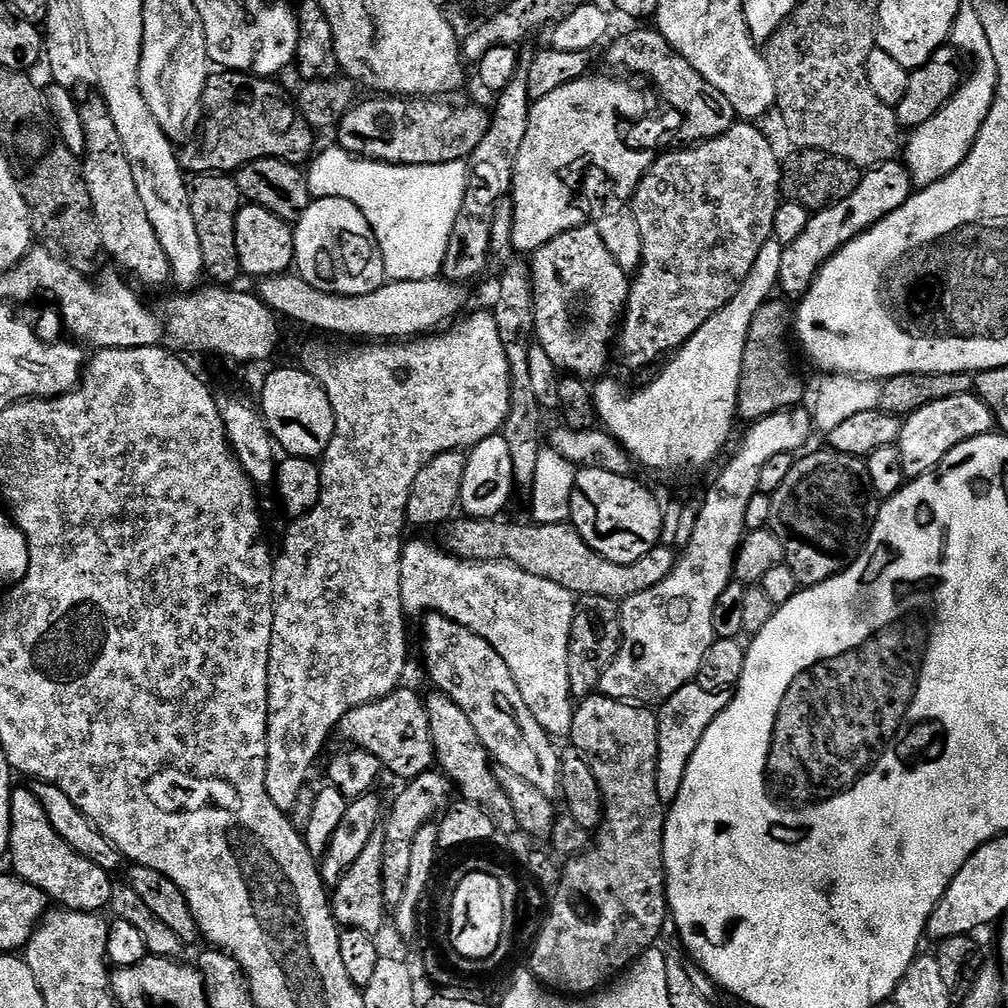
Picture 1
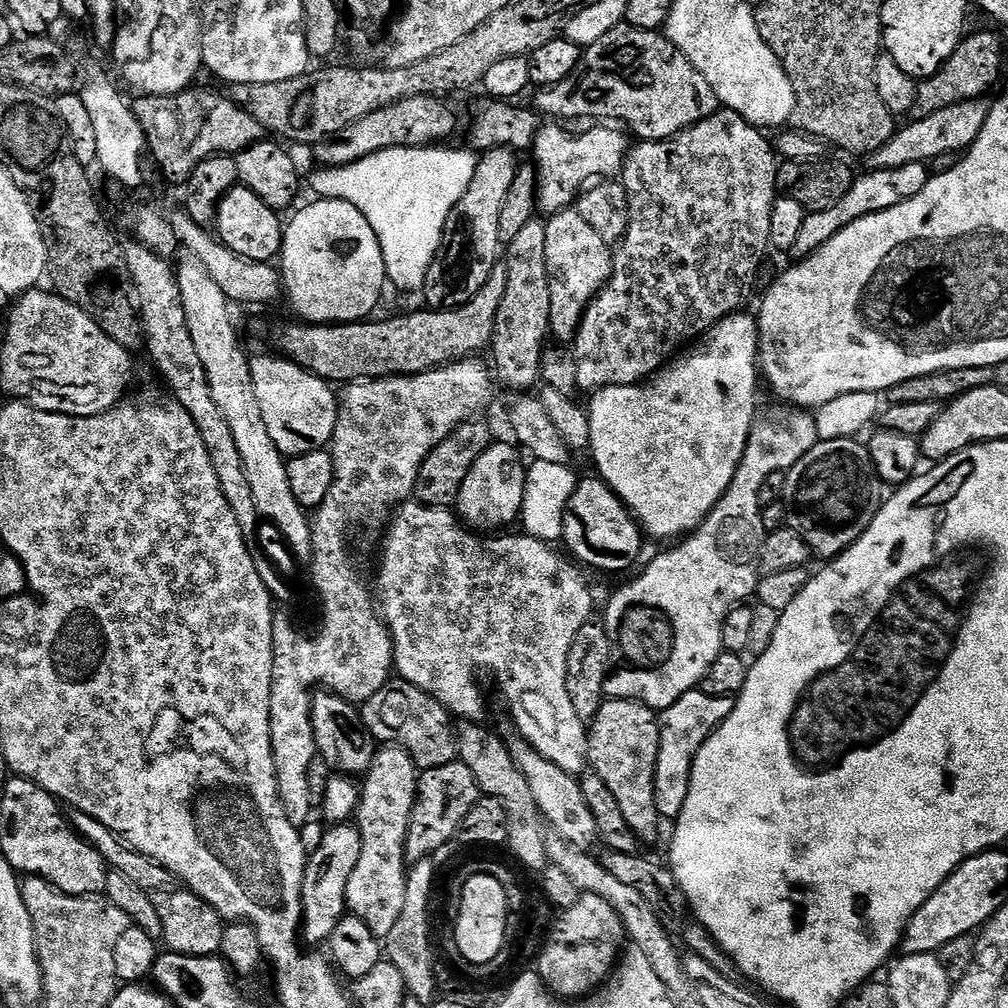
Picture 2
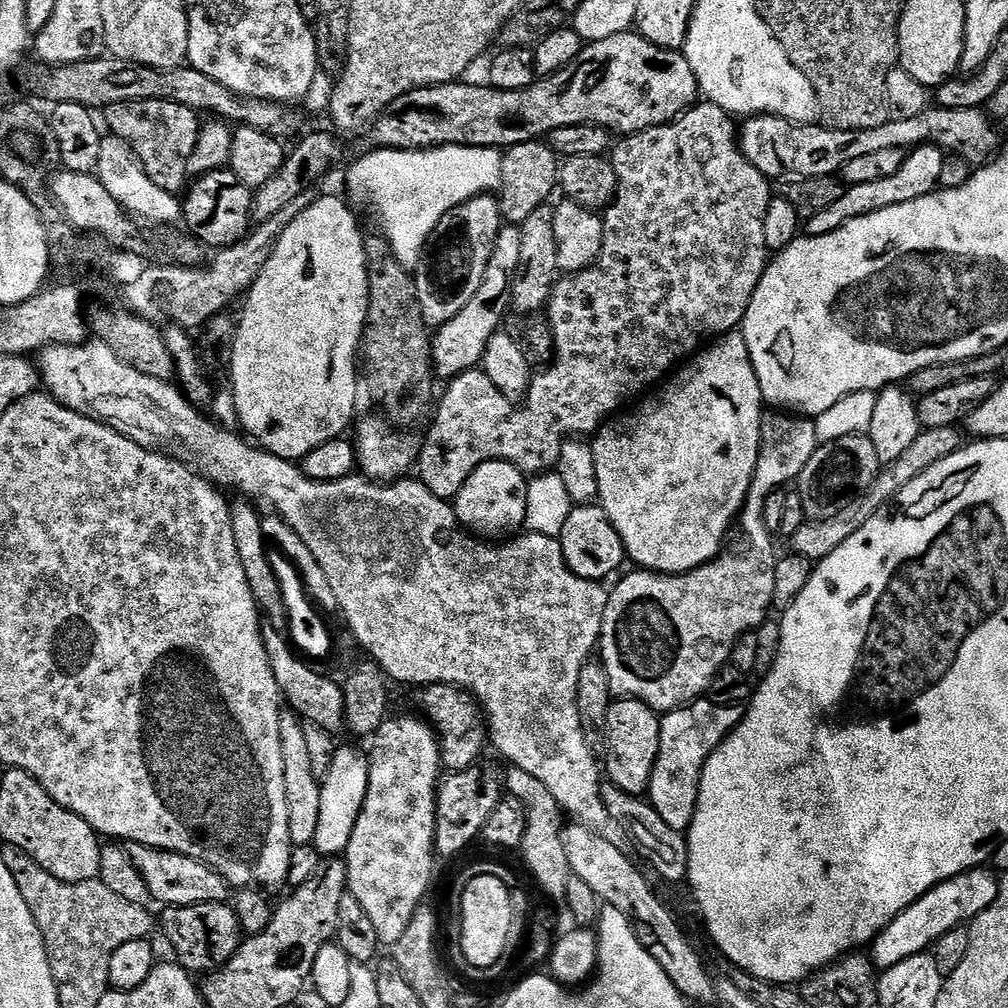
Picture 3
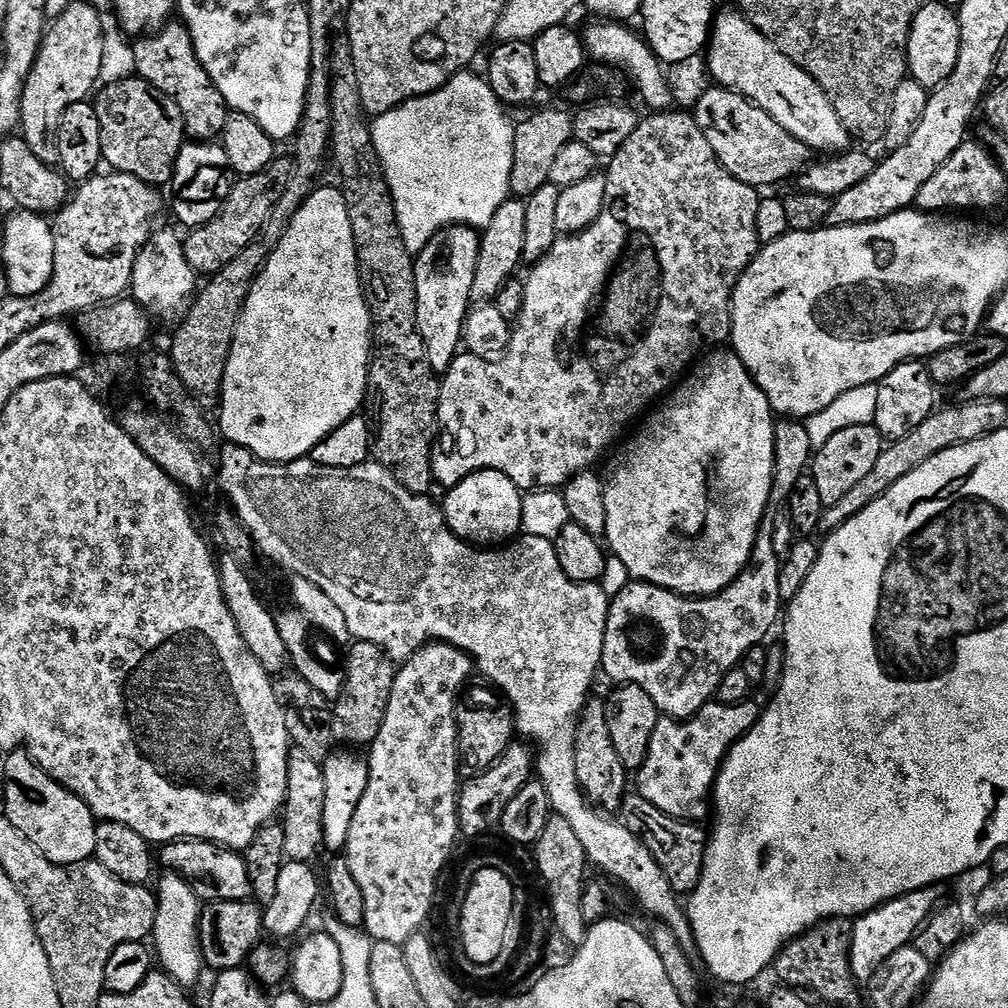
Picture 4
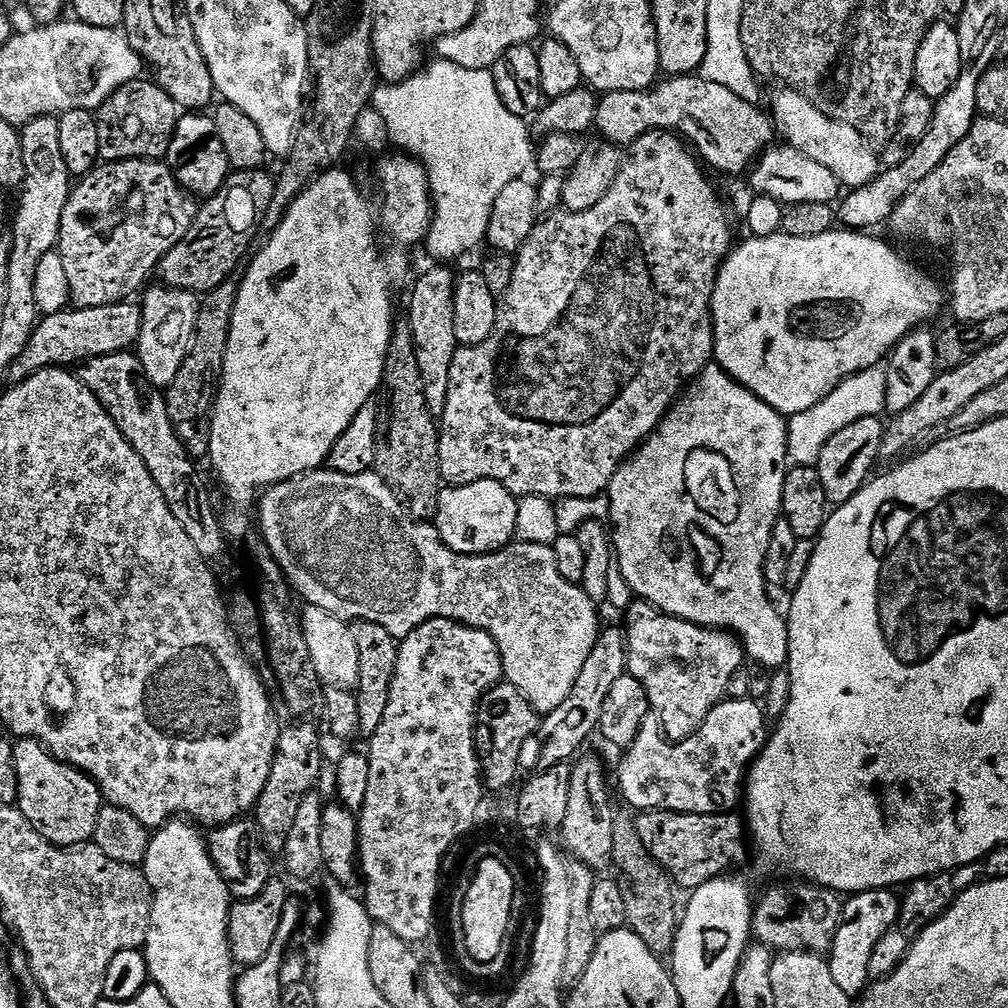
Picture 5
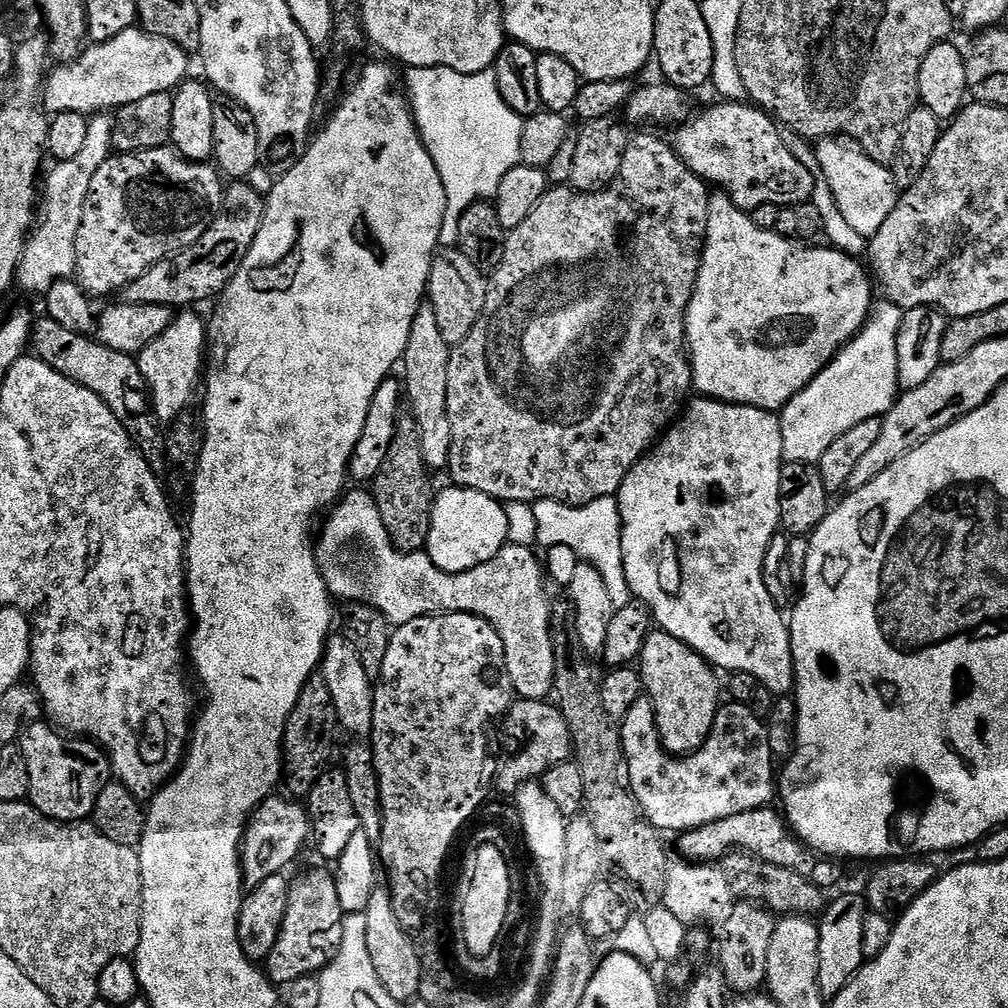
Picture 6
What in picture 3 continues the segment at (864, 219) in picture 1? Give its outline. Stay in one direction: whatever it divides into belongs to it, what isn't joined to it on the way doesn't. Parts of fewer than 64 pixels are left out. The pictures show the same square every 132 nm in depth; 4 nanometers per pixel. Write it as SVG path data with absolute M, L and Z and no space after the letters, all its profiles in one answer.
M940 150L929 152L932 152L928 156L928 160L932 165L925 172L919 172L916 169L916 160L912 157L915 155L908 154L905 155L904 165L898 170L898 174L894 174L890 178L882 178L873 184L853 184L845 187L842 198L838 198L838 202L834 202L834 206L822 210L822 214L814 214L814 218L810 218L806 222L807 235L821 236L822 234L830 234L843 226L847 220L856 220L859 216L869 216L878 210L898 206L902 202L914 202L914 198L922 198L926 194L937 191L946 156Z

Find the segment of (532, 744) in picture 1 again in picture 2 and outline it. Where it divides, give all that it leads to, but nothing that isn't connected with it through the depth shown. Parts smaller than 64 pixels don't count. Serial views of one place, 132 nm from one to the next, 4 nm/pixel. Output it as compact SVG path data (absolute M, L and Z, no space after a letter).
M523 738L511 741L510 747L518 770L526 774L526 782L534 794L534 802L538 802L538 810L547 825L575 848L592 850L594 849L592 847L597 847L598 837L594 814L590 814L590 806L582 794L579 779L570 775L566 770L562 770L562 766L554 766L554 762L542 758L542 754L538 754L538 750L534 750L531 744Z

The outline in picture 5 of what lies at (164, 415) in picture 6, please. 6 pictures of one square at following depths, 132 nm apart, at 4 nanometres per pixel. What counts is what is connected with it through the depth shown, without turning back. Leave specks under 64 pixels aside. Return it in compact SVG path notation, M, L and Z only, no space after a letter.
M149 287L143 293L145 296L140 310L142 330L139 338L136 339L135 351L139 355L148 381L158 389L167 390L172 387L174 378L178 378L182 362L186 362L186 358L191 353L201 297L197 293L187 292L181 288L159 287Z

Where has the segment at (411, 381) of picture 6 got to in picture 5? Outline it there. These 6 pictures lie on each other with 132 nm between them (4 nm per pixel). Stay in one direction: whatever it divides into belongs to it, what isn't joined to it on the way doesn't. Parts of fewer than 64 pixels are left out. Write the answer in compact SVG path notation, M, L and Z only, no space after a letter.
M440 266L437 272L424 276L412 288L412 309L408 312L406 323L412 330L412 342L416 346L418 370L422 374L424 393L433 417L444 415L446 394L450 390L450 366L457 350L454 334L454 290L456 276L451 267Z

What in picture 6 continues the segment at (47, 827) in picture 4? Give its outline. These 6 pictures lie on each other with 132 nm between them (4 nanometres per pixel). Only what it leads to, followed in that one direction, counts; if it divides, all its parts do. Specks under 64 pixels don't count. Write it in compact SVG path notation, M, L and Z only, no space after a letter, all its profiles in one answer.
M29 723L18 737L20 753L28 760L27 799L33 808L51 820L87 821L102 787L100 775L104 768L106 772L106 757L91 739L69 738L51 723L38 723Z

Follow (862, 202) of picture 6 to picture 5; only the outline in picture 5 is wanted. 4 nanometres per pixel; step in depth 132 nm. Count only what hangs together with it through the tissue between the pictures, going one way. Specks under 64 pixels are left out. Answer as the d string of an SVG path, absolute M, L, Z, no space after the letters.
M783 90L772 100L772 112L770 119L785 145L796 148L806 158L814 158L821 166L826 166L834 178L840 180L845 189L861 188L872 183L882 171L881 161L872 153L870 145L864 141L864 136L859 127L846 125L822 114L818 106L814 106L800 92Z

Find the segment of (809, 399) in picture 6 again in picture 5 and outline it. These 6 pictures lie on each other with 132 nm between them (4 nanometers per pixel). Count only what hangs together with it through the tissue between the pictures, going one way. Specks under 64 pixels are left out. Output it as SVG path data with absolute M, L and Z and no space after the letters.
M877 366L867 368L858 374L848 376L830 393L818 406L810 406L802 414L791 417L787 421L788 426L788 459L796 466L812 466L822 454L822 446L843 430L850 426L850 422L858 422L858 418L870 418L880 416L884 412L886 402L886 371Z

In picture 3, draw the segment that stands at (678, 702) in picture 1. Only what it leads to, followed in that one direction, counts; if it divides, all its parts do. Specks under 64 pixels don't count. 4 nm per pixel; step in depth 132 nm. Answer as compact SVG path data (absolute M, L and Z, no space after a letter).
M701 698L660 716L660 749L647 795L654 810L662 814L666 826L687 833L698 806L698 790L706 762L715 754L716 747L744 721L744 714L743 707L715 704Z

